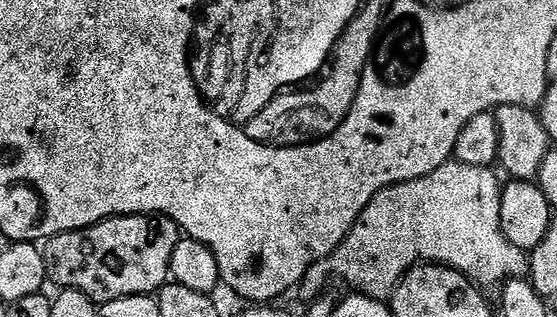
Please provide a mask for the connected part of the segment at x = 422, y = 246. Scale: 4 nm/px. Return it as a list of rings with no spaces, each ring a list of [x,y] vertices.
[[[455,159],[438,167],[438,171],[430,171],[422,179],[414,179],[406,183],[398,183],[383,189],[362,211],[362,215],[354,223],[354,227],[346,235],[331,257],[319,261],[310,271],[306,271],[302,282],[305,298],[315,299],[325,292],[328,285],[328,272],[332,272],[340,281],[349,285],[349,290],[357,294],[372,297],[376,301],[391,298],[409,269],[421,263],[439,263],[449,269],[457,269],[469,281],[477,286],[499,286],[505,281],[514,281],[528,277],[530,257],[525,250],[514,247],[510,239],[502,231],[502,203],[500,191],[502,181],[492,174],[491,168],[463,165]]]

